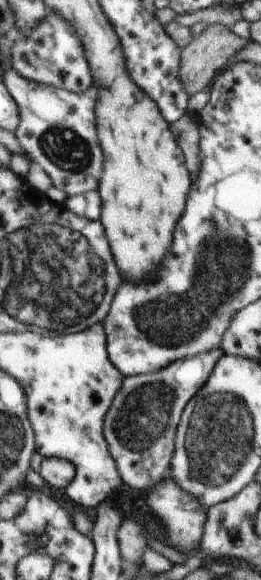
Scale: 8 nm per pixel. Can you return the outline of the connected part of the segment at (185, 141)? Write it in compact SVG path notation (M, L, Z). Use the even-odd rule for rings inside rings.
M186 114L168 125L175 138L175 144L183 154L184 166L189 170L189 175L192 176L193 184L195 184L199 178L201 166L199 126L191 122L191 118Z

